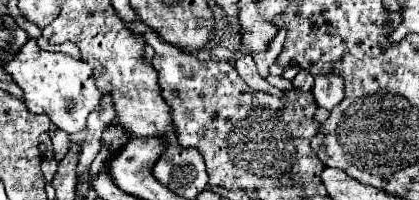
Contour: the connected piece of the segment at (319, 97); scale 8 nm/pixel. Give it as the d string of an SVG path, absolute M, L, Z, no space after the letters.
M337 74L315 76L313 96L317 100L317 106L331 110L343 100L343 78Z

